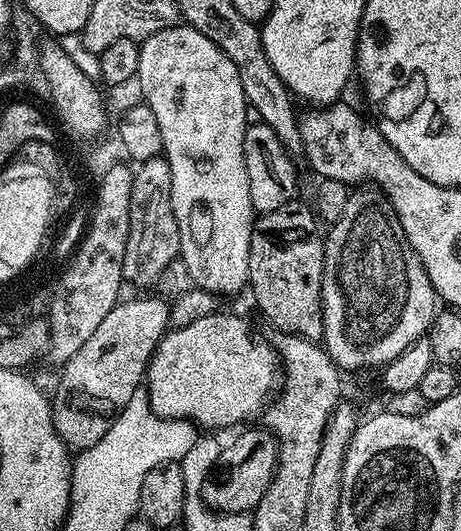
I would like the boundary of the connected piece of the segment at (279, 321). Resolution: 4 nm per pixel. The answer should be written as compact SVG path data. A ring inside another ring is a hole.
M293 200L253 221L248 286L257 308L270 325L277 326L280 334L293 334L311 342L320 342L324 336L320 293L325 239L316 235L318 218L309 207L308 210L300 200Z

